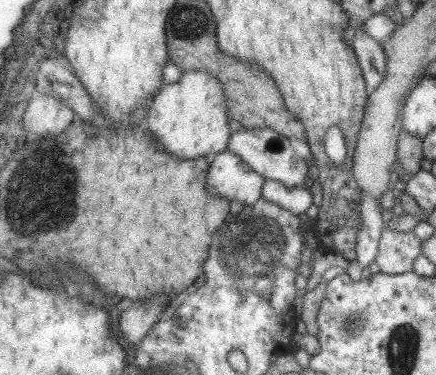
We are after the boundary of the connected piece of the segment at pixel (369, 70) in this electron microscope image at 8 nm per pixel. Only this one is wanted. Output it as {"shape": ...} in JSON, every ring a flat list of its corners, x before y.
{"shape":[[360,23,352,40,352,50,361,68,365,91,370,94,385,77,385,56,379,42,363,33]]}

